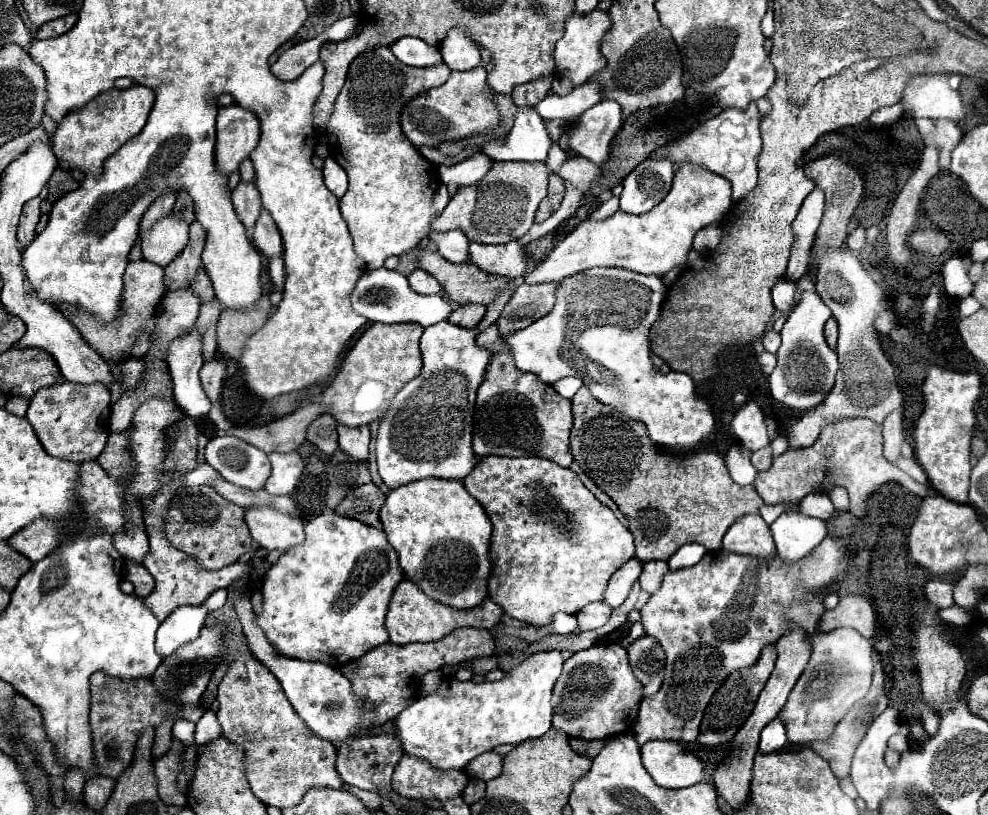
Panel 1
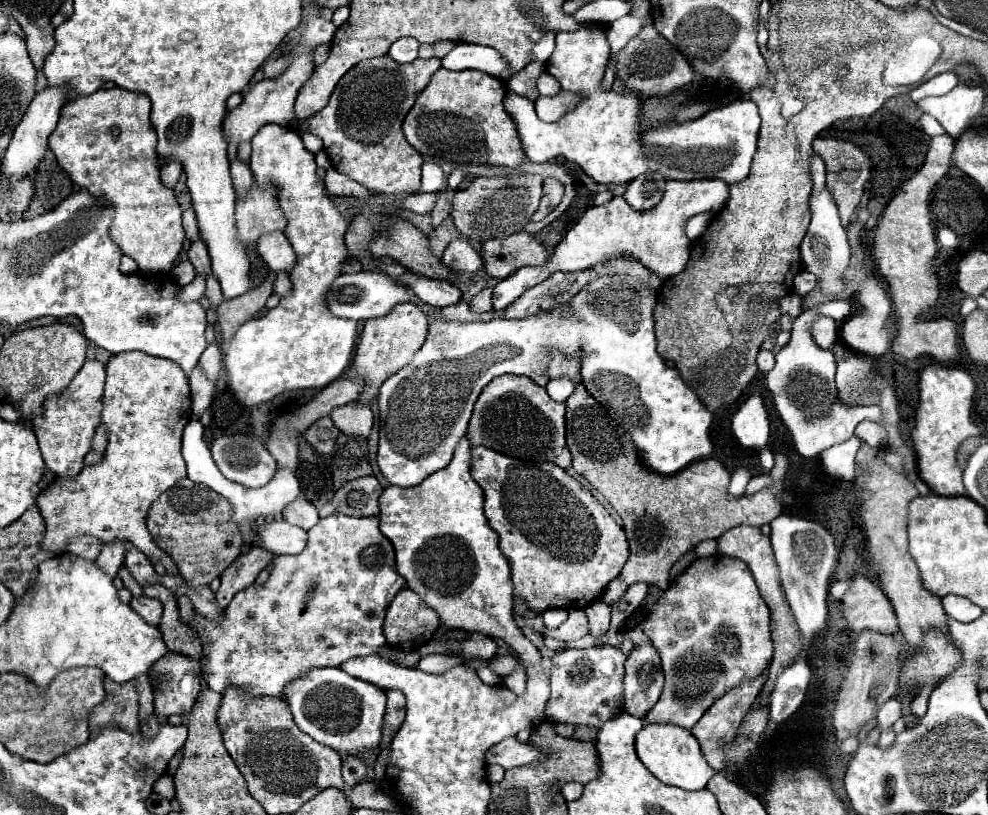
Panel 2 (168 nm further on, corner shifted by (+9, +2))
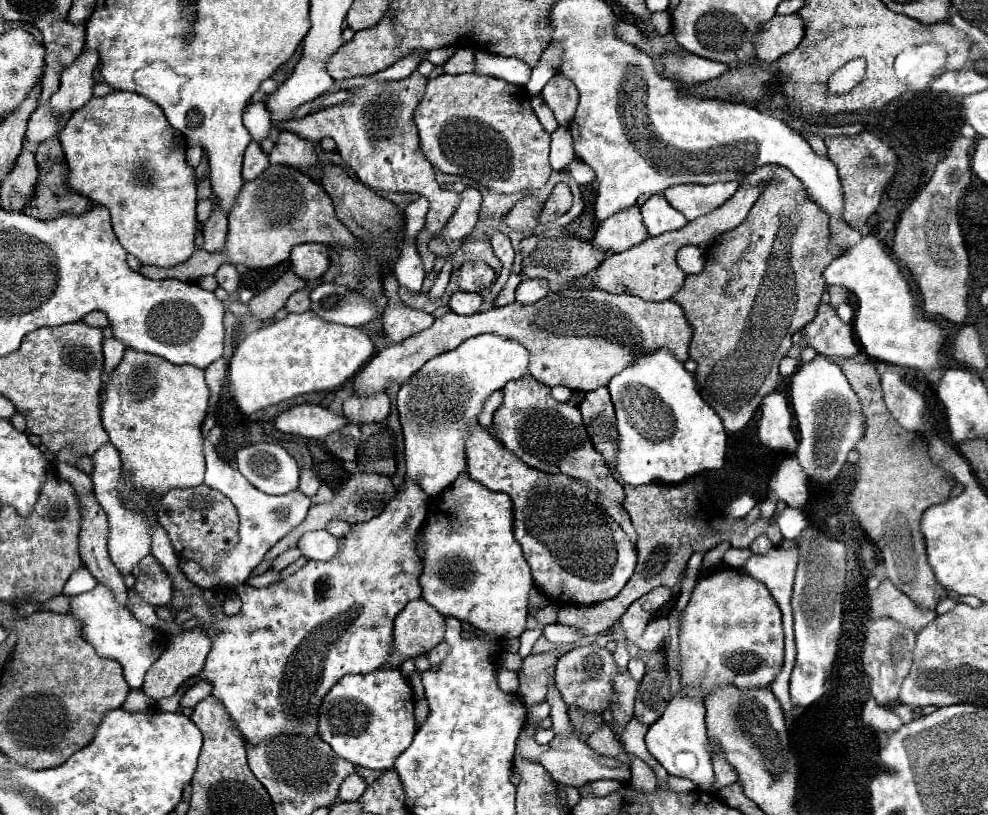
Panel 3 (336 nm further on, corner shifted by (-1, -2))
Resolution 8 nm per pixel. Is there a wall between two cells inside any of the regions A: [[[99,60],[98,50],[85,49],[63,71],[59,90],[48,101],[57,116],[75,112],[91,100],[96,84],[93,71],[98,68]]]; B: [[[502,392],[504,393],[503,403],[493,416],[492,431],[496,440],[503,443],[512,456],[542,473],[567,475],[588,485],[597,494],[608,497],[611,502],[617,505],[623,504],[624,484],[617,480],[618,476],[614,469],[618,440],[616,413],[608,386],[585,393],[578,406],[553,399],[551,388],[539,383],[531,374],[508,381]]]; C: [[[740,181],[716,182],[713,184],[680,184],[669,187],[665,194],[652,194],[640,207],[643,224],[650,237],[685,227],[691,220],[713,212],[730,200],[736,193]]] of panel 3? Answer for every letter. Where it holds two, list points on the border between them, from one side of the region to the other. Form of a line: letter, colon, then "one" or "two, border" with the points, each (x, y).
A: one
B: two, border (578, 406), (582, 423), (592, 445), (616, 478)
C: two, border (665, 194), (667, 201), (687, 222)

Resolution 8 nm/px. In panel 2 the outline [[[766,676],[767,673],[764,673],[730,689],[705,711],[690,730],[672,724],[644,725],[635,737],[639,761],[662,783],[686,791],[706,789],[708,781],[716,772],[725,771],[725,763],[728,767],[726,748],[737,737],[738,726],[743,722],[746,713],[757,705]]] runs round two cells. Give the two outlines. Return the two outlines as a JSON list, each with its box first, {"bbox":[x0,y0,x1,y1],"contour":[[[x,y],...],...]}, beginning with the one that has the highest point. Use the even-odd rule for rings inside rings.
[{"bbox":[690,673,767,772],"contour":[[[764,673],[754,680],[744,681],[730,689],[727,693],[723,694],[720,699],[717,699],[707,711],[703,714],[701,719],[697,721],[697,724],[690,730],[693,737],[697,738],[699,742],[700,750],[707,760],[707,763],[716,772],[725,771],[725,763],[728,767],[728,761],[726,758],[726,748],[738,735],[738,726],[741,725],[743,719],[746,717],[746,713],[749,713],[754,705],[757,705],[759,694],[763,690],[763,684],[765,684],[767,673]]]},{"bbox":[635,724,715,791],"contour":[[[672,724],[644,725],[635,737],[635,750],[639,761],[646,765],[655,778],[662,783],[680,787],[686,791],[706,789],[708,781],[715,775],[703,757],[697,738],[693,737],[691,730]]]}]

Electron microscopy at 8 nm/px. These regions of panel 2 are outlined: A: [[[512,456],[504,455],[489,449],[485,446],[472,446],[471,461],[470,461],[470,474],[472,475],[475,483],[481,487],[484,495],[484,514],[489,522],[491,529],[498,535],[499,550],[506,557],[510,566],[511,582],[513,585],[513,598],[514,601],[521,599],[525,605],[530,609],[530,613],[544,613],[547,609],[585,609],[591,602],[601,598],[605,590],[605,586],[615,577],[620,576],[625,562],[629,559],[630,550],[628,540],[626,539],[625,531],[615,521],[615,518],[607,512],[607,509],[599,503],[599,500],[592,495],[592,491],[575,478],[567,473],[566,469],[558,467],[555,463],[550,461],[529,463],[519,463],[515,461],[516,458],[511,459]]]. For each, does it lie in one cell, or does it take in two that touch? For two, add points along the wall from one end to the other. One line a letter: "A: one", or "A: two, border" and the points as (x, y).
A: one

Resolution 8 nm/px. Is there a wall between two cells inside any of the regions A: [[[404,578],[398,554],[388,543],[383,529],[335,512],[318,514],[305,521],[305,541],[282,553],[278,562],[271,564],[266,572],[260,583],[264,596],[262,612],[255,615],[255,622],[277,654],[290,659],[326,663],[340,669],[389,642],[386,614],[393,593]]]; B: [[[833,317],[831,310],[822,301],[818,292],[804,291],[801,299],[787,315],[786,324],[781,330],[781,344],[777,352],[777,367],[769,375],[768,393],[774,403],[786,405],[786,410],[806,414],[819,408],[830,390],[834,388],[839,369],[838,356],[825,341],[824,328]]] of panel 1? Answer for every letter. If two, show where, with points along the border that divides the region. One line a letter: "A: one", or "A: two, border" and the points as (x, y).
A: one
B: one

